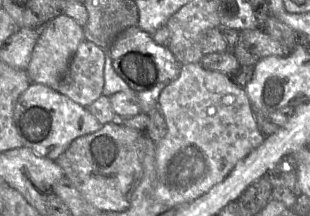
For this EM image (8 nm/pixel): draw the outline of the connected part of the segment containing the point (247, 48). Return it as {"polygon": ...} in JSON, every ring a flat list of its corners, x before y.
{"polygon":[[257,28,239,32,239,40,233,50,241,67,252,67,270,56,284,57,291,52,273,39,265,30]]}

